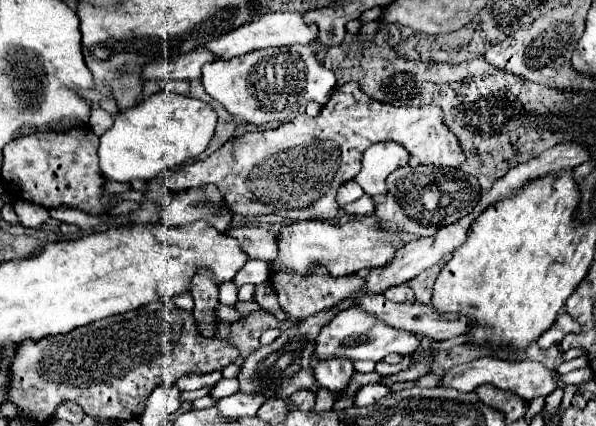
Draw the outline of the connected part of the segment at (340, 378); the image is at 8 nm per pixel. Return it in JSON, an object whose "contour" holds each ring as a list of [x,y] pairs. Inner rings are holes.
{"contour":[[[323,360],[323,364],[315,364],[313,370],[319,386],[333,392],[343,390],[355,374],[351,360]]]}

